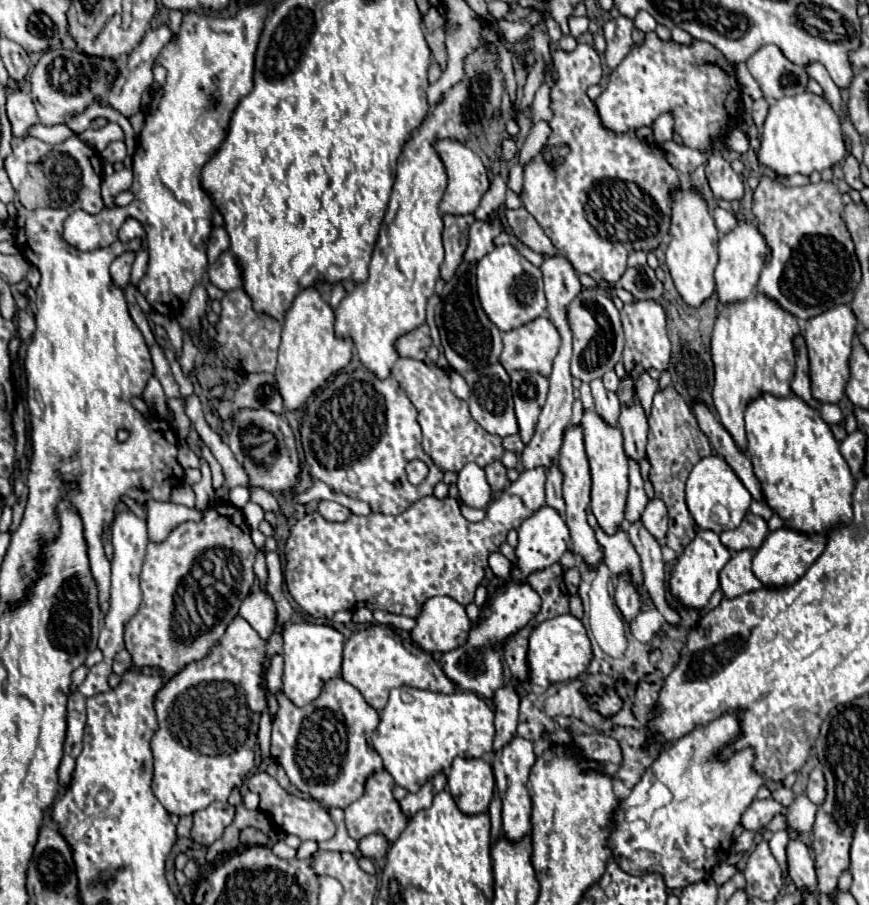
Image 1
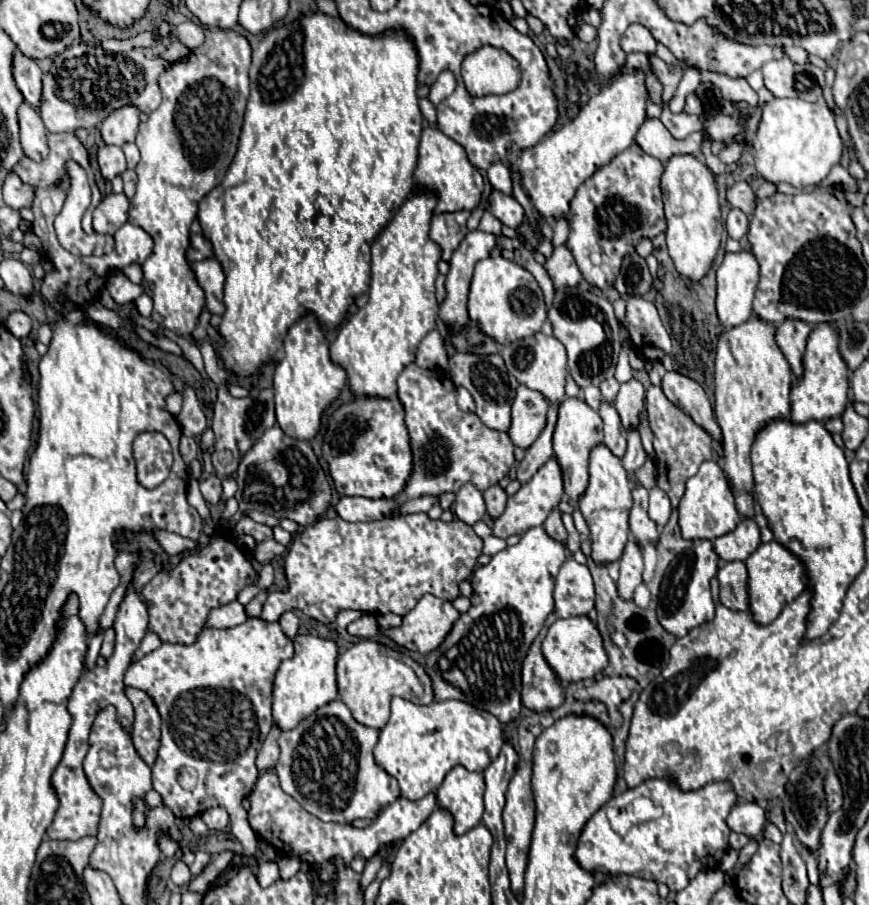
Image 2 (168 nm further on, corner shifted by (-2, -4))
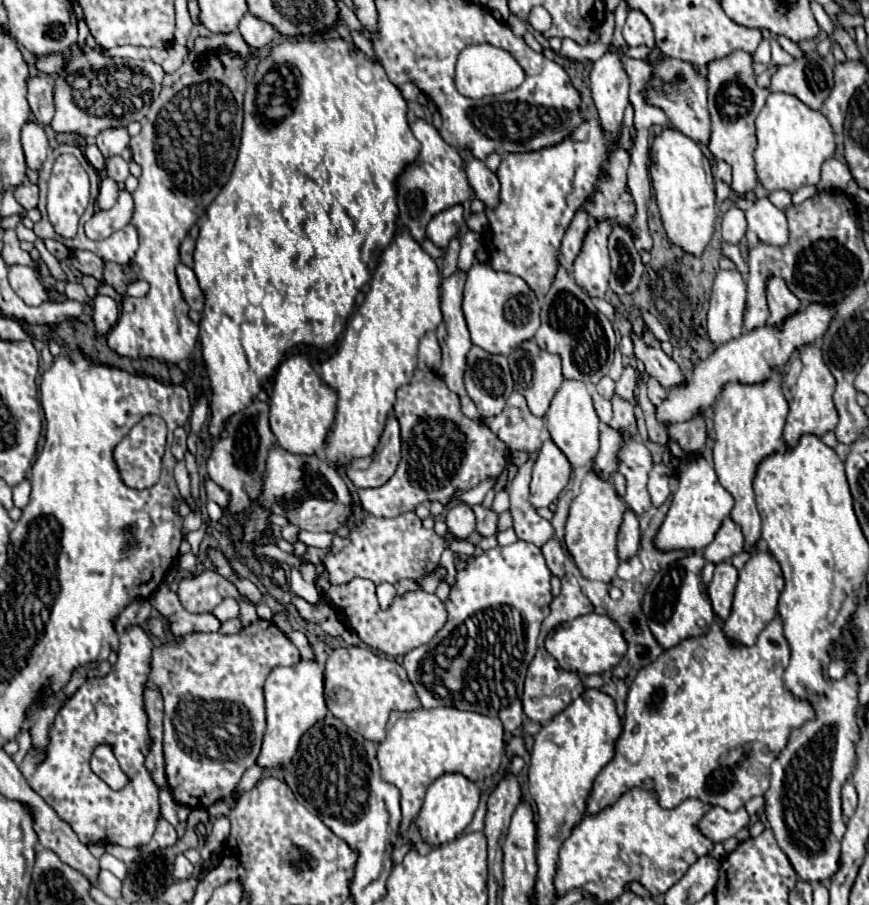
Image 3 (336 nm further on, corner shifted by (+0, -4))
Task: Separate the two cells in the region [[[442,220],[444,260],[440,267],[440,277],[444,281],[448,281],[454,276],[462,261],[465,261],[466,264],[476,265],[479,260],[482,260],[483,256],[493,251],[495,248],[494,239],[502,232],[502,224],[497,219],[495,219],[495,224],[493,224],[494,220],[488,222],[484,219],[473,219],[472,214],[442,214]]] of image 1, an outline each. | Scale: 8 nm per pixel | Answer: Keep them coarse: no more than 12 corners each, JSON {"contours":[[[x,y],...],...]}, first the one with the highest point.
{"contours":[[[442,214],[444,260],[448,281],[463,261],[472,214]],[[473,219],[463,254],[466,264],[476,265],[495,248],[502,232],[495,219]]]}

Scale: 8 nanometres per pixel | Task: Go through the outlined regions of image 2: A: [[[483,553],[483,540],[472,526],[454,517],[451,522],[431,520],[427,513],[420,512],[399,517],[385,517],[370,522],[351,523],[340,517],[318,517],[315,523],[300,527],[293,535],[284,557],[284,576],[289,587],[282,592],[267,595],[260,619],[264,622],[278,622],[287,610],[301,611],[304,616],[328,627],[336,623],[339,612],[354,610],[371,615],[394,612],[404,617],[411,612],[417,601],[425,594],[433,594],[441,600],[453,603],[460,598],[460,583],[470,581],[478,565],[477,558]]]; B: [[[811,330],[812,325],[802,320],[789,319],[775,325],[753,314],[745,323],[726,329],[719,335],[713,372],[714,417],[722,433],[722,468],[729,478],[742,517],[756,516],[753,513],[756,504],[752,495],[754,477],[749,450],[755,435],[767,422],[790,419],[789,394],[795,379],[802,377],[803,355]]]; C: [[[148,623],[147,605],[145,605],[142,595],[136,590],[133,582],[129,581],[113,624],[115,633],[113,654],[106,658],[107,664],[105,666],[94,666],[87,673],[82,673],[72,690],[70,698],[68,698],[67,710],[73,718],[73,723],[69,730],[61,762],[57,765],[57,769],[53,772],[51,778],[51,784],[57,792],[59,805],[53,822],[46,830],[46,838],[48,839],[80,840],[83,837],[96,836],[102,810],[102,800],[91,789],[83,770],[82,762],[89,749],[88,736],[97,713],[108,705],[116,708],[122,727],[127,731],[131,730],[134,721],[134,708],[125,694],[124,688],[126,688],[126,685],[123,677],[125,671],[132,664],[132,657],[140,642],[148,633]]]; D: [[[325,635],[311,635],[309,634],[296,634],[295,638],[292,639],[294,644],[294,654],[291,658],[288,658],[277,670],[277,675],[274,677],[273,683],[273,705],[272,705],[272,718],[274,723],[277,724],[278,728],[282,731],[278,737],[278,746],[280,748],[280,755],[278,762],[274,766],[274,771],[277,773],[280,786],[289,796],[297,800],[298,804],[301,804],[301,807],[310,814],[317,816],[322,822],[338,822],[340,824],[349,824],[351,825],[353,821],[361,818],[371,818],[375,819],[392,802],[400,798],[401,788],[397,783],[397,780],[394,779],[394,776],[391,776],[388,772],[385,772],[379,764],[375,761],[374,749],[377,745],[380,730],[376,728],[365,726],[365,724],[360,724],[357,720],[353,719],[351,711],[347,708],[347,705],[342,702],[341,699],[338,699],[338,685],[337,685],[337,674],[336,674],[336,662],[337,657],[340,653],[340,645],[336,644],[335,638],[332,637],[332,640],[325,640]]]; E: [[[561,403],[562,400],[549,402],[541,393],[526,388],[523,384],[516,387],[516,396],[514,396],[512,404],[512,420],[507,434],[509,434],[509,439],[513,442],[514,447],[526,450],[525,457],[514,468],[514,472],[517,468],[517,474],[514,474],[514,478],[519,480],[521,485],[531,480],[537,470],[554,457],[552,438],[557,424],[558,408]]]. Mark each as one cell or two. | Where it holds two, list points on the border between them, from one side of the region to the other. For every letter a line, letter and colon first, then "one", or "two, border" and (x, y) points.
A: one
B: two, border (777, 325), (773, 339), (790, 366), (795, 378)
C: one
D: two, border (337, 699), (335, 698), (321, 705), (292, 728), (282, 731)
E: two, border (549, 402), (545, 415), (545, 425), (526, 449)

